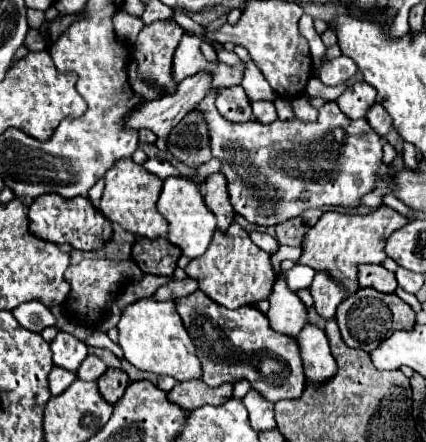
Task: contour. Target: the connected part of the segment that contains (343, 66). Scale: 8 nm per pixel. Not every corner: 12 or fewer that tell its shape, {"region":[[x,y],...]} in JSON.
{"region":[[350,57],[326,61],[320,69],[324,85],[348,81],[358,69]]}

